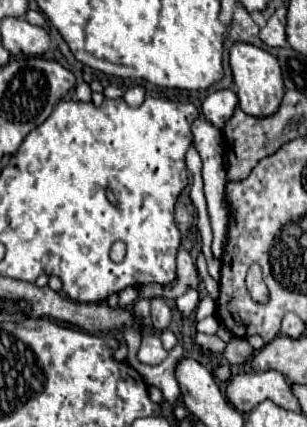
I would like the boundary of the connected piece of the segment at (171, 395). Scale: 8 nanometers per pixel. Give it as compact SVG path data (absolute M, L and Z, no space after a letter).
M124 326L122 328L122 334L124 334L124 340L128 344L128 364L138 370L138 374L146 380L146 384L152 384L152 386L158 386L166 398L166 402L170 404L170 408L174 408L178 402L180 402L180 388L178 388L178 380L176 380L176 366L182 358L182 344L178 342L178 346L174 350L170 350L168 358L158 364L158 366L146 366L142 364L136 354L138 354L138 334L130 328L130 326Z

